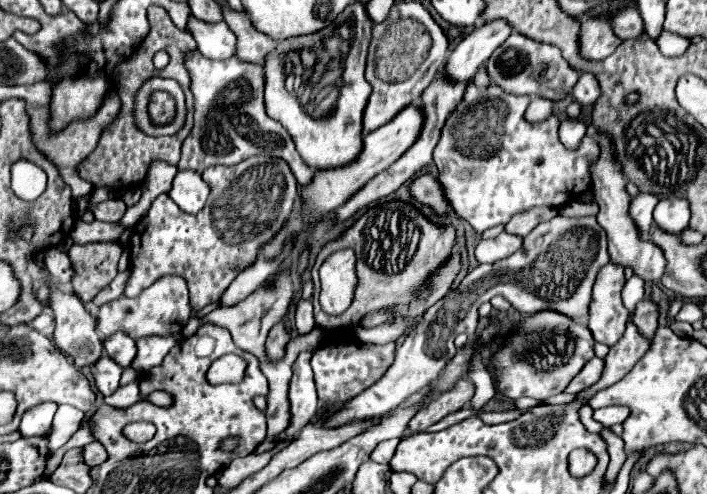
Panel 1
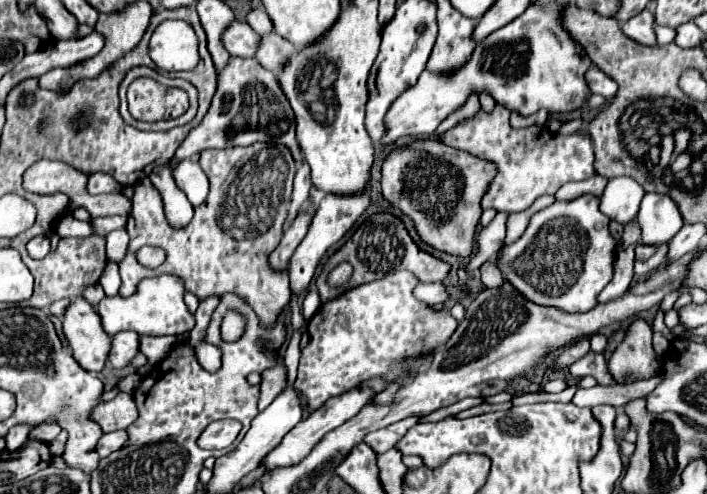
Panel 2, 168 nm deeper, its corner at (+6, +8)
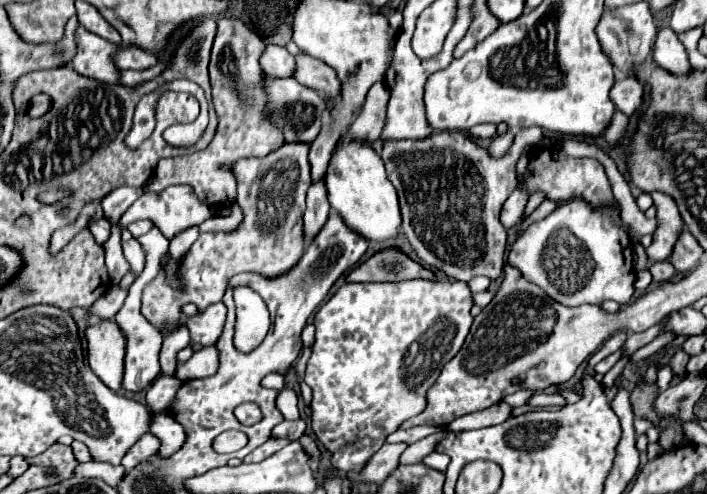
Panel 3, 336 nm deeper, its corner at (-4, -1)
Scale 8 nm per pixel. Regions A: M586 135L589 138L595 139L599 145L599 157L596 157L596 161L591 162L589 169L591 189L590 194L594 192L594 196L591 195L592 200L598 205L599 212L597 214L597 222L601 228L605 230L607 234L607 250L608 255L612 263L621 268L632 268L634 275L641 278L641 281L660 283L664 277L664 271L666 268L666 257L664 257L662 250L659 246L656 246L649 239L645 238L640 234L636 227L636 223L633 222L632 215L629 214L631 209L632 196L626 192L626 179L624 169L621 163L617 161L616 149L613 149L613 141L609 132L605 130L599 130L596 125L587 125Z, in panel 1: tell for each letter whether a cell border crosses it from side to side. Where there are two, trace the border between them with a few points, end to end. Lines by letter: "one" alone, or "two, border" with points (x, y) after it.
A: one

